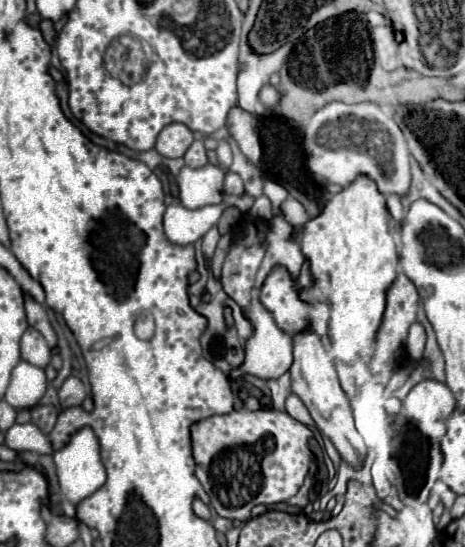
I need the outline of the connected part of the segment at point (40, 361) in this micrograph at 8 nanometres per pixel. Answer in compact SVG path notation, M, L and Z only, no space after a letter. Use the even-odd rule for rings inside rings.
M29 327L21 337L21 359L41 369L45 369L51 361L51 349L47 341L33 327Z

